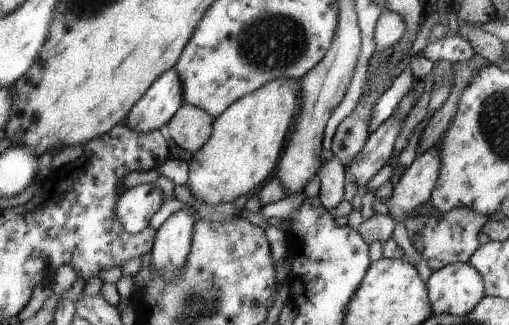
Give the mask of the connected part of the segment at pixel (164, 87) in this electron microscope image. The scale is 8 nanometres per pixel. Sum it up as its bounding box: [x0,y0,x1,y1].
[127,69,183,134]

